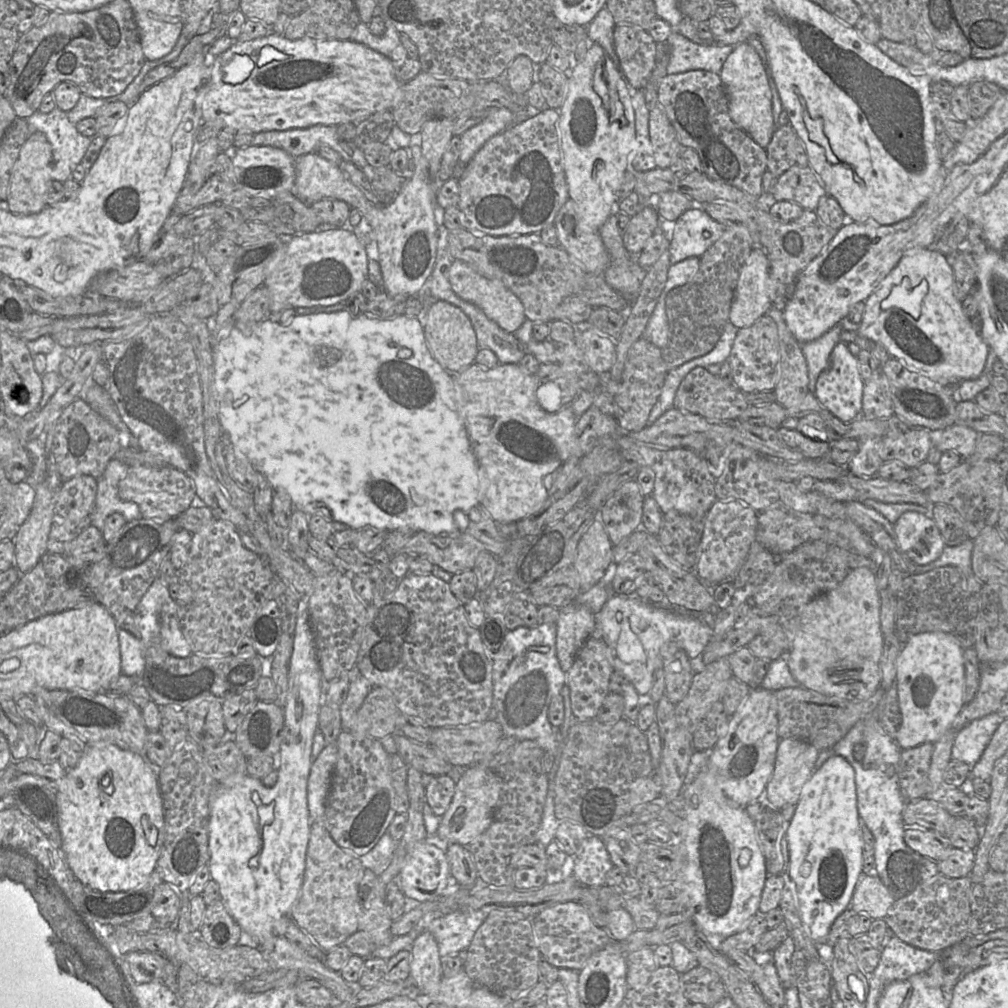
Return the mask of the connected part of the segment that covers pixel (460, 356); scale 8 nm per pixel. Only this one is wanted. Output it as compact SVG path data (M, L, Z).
M437 300L427 309L425 320L423 315L416 319L422 324L432 356L447 372L461 372L475 363L479 350L476 334L470 319L461 309L446 301Z

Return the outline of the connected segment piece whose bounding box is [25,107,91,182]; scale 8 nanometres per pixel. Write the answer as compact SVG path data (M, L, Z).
M58 107L49 113L38 110L25 119L31 134L42 132L52 147L52 179L64 182L73 178L72 172L81 163L91 138L80 134L67 113Z

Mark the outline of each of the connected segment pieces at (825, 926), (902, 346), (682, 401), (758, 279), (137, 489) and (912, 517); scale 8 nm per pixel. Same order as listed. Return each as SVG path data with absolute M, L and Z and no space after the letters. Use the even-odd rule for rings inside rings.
M842 756L829 757L804 784L795 806L795 813L786 831L789 844L787 872L795 884L795 897L801 922L810 939L820 945L825 943L834 920L849 908L852 895L863 874L863 840L857 811L853 767Z
M934 248L908 250L865 300L859 335L882 344L891 357L944 386L978 378L983 374L989 346L964 313L961 301L954 295L953 285L953 270L944 254Z
M704 367L692 369L680 383L674 398L674 407L698 414L710 421L738 419L749 406L746 394L733 382L725 381L718 375L711 374Z
M754 247L741 268L729 321L737 329L753 325L768 313L772 302L767 292L769 257L763 247Z
M168 465L160 467L130 466L125 478L119 482L118 496L123 501L137 504L143 518L157 522L174 520L197 501L191 479L182 471Z
M918 512L901 514L893 529L900 550L916 565L933 562L946 545L933 519Z

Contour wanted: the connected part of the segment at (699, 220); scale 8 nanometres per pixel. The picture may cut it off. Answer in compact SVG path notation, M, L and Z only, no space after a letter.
M690 208L674 223L668 251L670 263L689 257L700 258L723 234L725 225L711 218L703 209Z

